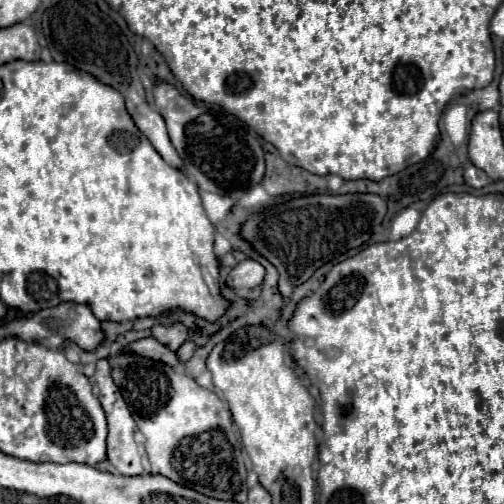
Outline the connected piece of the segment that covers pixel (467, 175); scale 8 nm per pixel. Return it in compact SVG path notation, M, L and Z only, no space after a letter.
M468 164L468 168L464 170L464 180L472 188L482 188L482 186L490 184L490 178L480 168L476 168L474 164Z

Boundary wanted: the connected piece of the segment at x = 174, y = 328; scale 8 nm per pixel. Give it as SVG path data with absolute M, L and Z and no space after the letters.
M176 322L172 326L152 326L152 336L156 340L160 340L162 344L168 344L168 348L178 350L182 346L182 342L188 338L188 328L180 322Z

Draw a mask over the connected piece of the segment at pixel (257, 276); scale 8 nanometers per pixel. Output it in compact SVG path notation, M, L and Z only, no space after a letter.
M242 260L226 278L226 284L238 292L242 288L256 288L264 280L264 268L256 260Z

